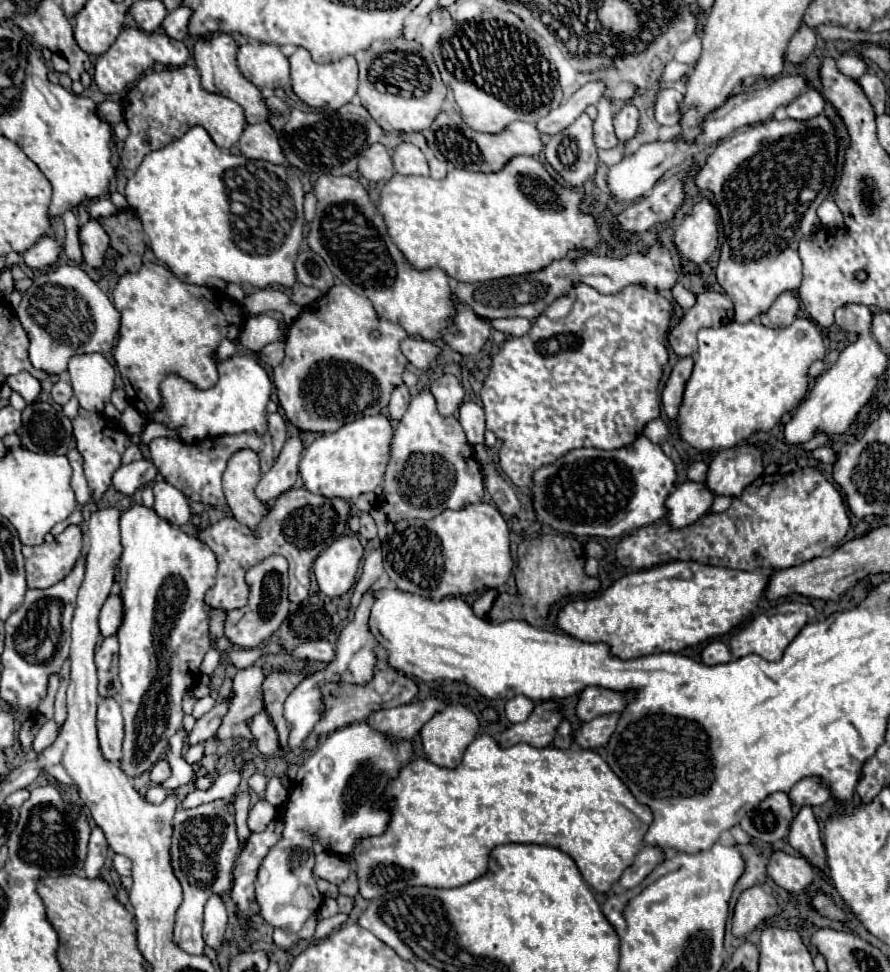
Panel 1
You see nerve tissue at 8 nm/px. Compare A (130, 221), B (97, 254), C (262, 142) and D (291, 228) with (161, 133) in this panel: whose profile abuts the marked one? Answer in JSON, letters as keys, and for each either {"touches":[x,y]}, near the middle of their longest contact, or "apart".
{"A":"apart","B":"apart","C":{"touches":[241,133]},"D":{"touches":[181,137]}}

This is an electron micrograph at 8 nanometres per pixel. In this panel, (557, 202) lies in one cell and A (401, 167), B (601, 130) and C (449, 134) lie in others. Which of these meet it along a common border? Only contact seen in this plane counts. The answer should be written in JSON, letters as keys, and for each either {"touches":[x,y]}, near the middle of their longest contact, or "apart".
{"A":{"touches":[411,175]},"B":"apart","C":{"touches":[502,167]}}

